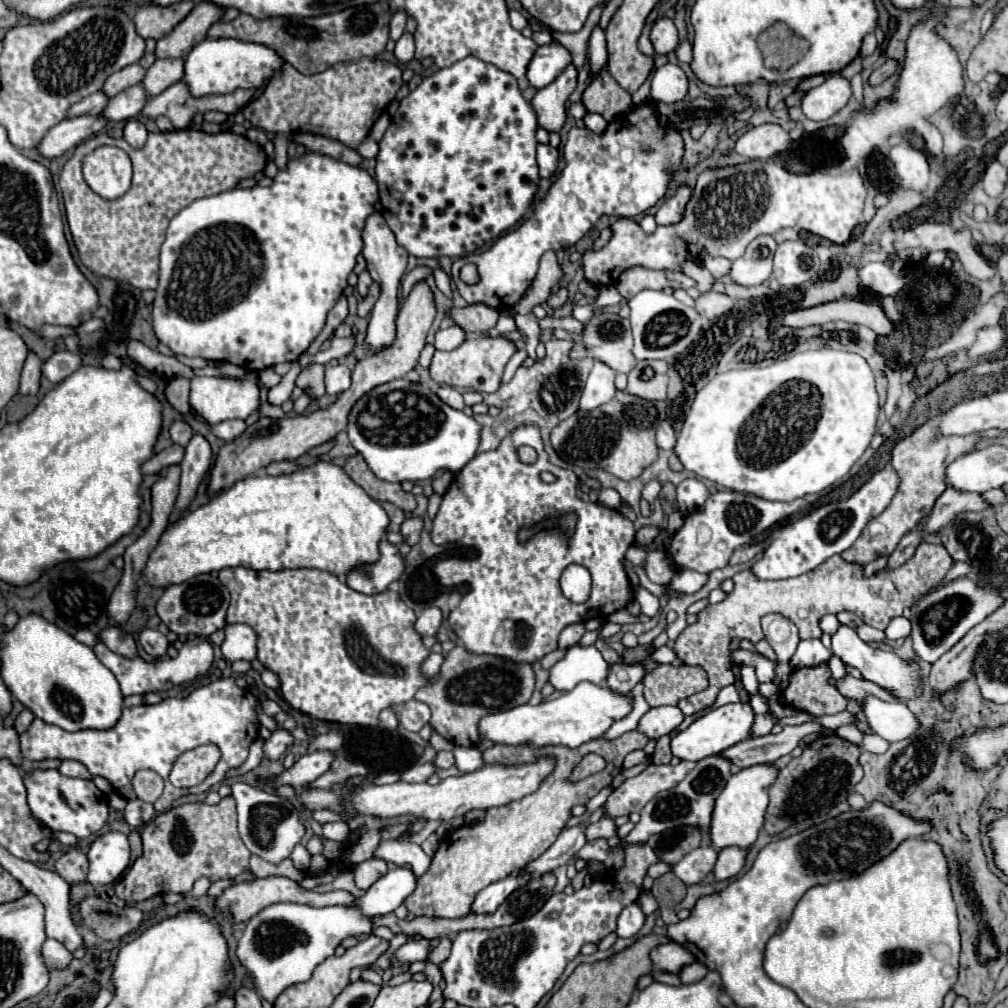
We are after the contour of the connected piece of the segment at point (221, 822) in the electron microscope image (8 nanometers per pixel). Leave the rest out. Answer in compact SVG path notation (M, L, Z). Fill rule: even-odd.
M232 796L222 798L216 806L208 806L204 802L182 804L158 814L144 826L142 842L142 856L136 858L118 882L118 898L128 904L148 900L156 894L186 894L200 878L208 878L210 882L234 880L240 874L250 872L250 850L246 850L238 834Z

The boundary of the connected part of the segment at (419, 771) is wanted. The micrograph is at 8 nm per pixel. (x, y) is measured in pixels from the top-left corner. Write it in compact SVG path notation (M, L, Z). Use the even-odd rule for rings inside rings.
M430 762L430 764L420 764L420 766L408 768L406 772L400 774L400 778L404 782L426 782L428 776L432 776L434 772L436 772L436 766L434 766L434 762Z

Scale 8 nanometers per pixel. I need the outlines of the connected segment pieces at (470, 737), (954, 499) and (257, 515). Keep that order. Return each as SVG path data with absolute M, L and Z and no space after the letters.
M456 646L444 658L444 664L440 668L438 680L434 684L424 686L422 690L418 690L418 694L414 698L430 706L430 710L432 710L430 726L440 736L444 736L446 740L450 740L452 744L458 744L458 746L474 746L474 744L480 742L480 734L478 734L476 724L478 724L478 720L484 714L506 710L506 708L518 706L518 704L526 704L530 700L532 692L534 692L534 672L532 672L532 666L530 664L514 664L510 660L496 658L496 656L486 656L486 654L476 656L476 654L466 652L462 646Z
M946 488L944 494L936 500L930 520L926 524L926 532L938 532L944 528L956 514L966 510L986 510L990 504L982 494L962 494L962 490Z
M316 462L304 468L304 472L282 476L248 476L238 480L232 488L214 496L208 504L170 522L158 540L158 546L150 552L142 576L152 588L168 588L198 574L230 566L244 566L252 570L318 568L342 578L352 568L378 560L378 542L386 528L388 516L384 508L358 484L354 484L340 466L334 466L332 462Z

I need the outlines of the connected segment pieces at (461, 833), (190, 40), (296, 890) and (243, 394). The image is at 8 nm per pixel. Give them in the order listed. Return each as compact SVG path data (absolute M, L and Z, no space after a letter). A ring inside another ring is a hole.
M638 730L634 732L626 732L622 734L618 740L606 740L606 738L598 738L598 740L590 740L574 750L570 748L556 748L556 746L548 746L548 748L532 748L532 746L492 746L488 750L482 752L482 760L484 764L526 764L526 762L536 762L538 758L554 758L556 764L554 764L554 770L552 774L548 774L542 784L538 786L536 792L524 796L522 800L518 802L510 802L506 806L500 806L500 808L490 808L486 810L486 818L482 822L476 822L476 824L468 824L468 826L462 826L462 828L456 828L454 832L446 834L444 840L440 842L440 848L438 852L434 854L432 858L432 864L428 868L428 872L418 880L418 888L410 894L410 898L406 898L406 906L408 906L408 912L412 912L414 916L434 916L434 918L462 918L466 914L470 914L470 906L476 898L476 894L490 886L492 882L498 882L500 878L506 878L508 874L520 870L522 866L526 866L526 862L532 862L534 858L542 856L552 844L554 844L554 838L558 838L558 834L566 828L566 822L572 818L572 808L576 804L588 804L588 800L592 796L596 796L604 786L608 786L612 782L612 778L616 774L622 772L622 762L624 762L624 756L632 750L640 750L648 744L648 738L644 734L640 734ZM588 752L594 752L594 754L600 754L604 760L606 760L606 768L594 776L588 776L580 782L572 782L570 776L572 776L572 770L574 766L588 754Z
M198 2L194 10L182 20L168 36L156 42L156 58L184 58L198 42L206 38L206 32L212 24L216 24L222 18L224 10L208 4Z
M270 876L270 878L254 878L252 882L240 882L234 884L230 888L226 888L222 892L222 896L216 898L214 908L232 916L232 924L240 924L250 920L254 914L258 914L262 908L276 904L276 902L298 902L298 904L308 904L308 906L354 906L356 896L352 896L350 892L326 892L326 894L318 894L312 890L304 890L300 888L294 880L288 878L280 878L280 876Z
M194 376L190 380L190 406L208 424L218 424L234 418L246 420L260 406L260 388L256 382L250 380L236 380L236 378L222 378L222 376L214 376L214 378Z

